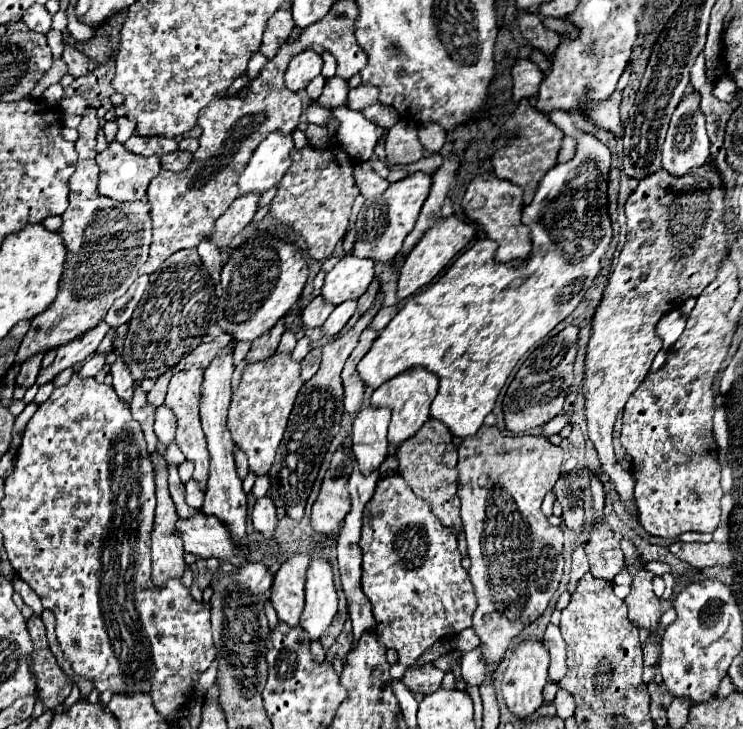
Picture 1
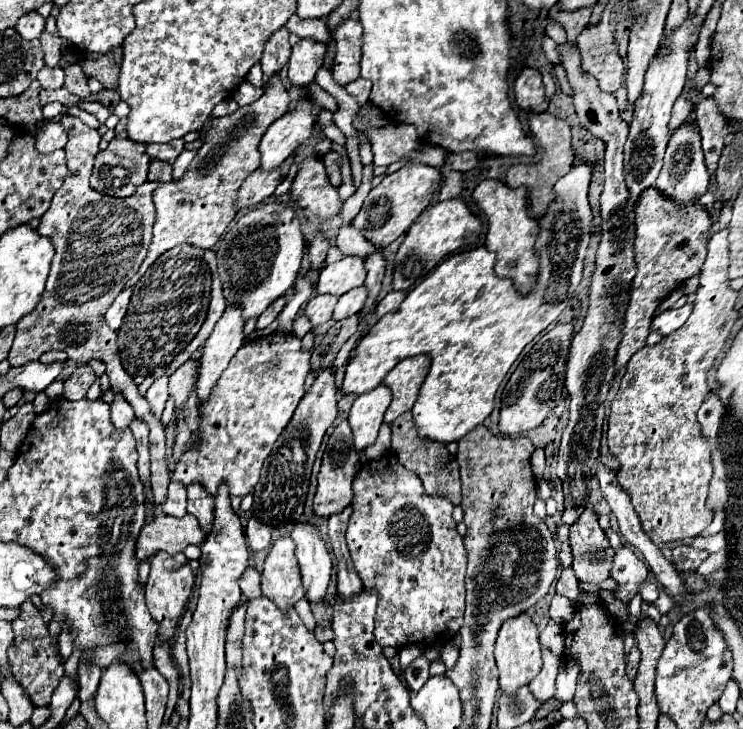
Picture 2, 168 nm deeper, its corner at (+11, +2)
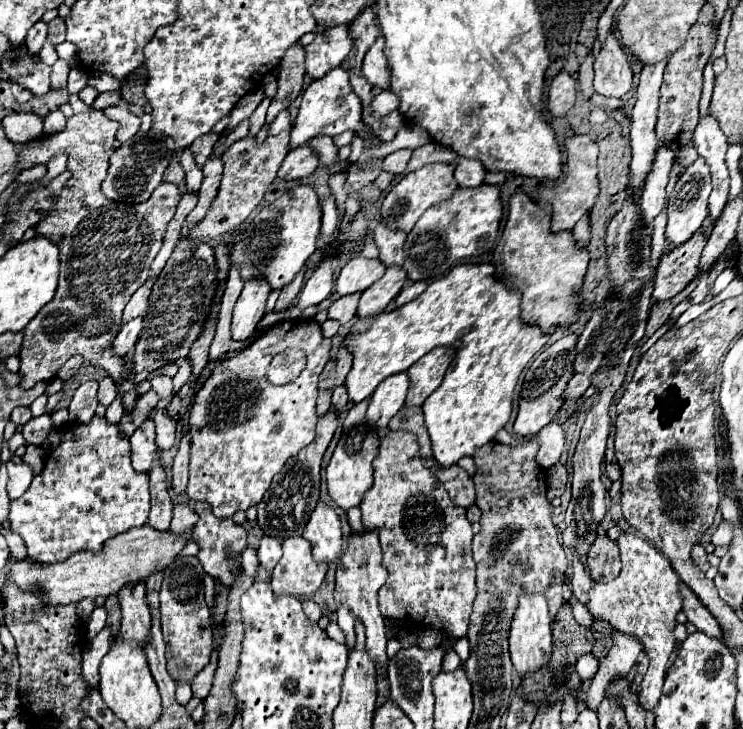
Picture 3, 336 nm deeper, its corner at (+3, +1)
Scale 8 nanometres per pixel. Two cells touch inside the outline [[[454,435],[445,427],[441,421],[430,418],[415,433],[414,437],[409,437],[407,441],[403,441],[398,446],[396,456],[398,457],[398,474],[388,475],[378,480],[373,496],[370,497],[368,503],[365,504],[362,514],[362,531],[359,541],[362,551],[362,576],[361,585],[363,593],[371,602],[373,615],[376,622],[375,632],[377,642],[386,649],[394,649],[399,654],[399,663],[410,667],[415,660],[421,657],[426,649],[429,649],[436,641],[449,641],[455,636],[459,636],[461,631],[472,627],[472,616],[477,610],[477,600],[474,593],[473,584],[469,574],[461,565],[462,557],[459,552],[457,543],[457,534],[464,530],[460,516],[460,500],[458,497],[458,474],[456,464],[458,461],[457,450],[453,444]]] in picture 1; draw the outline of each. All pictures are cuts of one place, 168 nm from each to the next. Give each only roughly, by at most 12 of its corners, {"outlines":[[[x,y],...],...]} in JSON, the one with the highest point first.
{"outlines":[[[430,418],[398,446],[398,474],[440,524],[464,530],[454,435]],[[399,474],[359,541],[377,642],[410,667],[472,627],[457,534]]]}

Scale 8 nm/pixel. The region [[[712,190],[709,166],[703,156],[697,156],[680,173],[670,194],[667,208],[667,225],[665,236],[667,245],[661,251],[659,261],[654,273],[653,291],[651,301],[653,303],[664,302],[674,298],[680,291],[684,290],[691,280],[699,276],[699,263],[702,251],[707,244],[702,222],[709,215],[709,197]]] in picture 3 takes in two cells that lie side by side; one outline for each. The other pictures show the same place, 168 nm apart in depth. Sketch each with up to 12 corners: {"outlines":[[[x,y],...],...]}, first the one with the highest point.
{"outlines":[[[697,156],[670,194],[665,236],[682,244],[709,215],[709,166]],[[701,228],[665,245],[653,303],[674,298],[699,276],[707,237]]]}

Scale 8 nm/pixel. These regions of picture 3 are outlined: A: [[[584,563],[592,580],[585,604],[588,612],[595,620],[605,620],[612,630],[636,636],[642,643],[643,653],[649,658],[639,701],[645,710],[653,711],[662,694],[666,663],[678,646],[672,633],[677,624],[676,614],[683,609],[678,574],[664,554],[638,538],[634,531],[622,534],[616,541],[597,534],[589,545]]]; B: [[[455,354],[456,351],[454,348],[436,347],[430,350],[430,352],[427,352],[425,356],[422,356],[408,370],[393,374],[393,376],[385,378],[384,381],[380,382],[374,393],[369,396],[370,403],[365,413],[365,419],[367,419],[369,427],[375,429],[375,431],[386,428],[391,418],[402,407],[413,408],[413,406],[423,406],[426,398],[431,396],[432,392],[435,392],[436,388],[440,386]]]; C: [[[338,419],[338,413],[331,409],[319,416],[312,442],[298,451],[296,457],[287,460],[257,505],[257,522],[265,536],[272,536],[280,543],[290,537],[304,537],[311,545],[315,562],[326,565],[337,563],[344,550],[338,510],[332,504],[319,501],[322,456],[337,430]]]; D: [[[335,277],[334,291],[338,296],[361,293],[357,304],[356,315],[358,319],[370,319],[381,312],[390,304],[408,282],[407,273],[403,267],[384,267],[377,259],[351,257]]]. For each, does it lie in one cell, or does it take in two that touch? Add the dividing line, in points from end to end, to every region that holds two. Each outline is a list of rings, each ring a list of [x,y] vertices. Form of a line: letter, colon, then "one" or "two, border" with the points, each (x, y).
A: two, border (616, 541), (620, 571), (611, 581), (592, 581)
B: two, border (406, 371), (408, 386), (403, 406)
C: two, border (318, 500), (302, 530), (302, 536)
D: two, border (387, 267), (383, 274), (361, 293)

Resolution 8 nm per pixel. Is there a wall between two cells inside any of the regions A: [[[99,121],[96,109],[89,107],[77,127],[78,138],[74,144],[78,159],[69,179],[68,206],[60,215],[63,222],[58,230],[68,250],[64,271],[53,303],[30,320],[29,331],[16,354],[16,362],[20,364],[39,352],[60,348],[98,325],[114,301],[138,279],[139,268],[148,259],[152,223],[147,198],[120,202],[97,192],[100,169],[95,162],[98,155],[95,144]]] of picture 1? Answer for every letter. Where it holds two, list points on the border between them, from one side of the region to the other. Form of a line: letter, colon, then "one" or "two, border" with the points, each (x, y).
A: one

